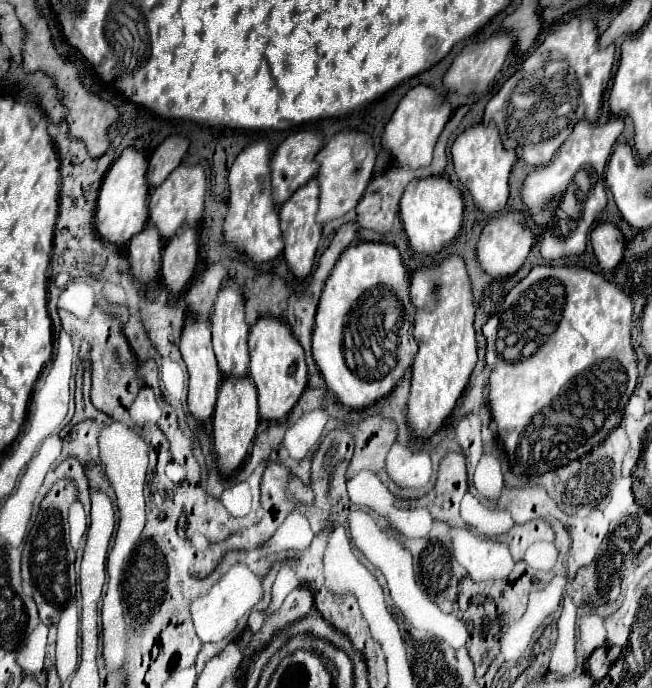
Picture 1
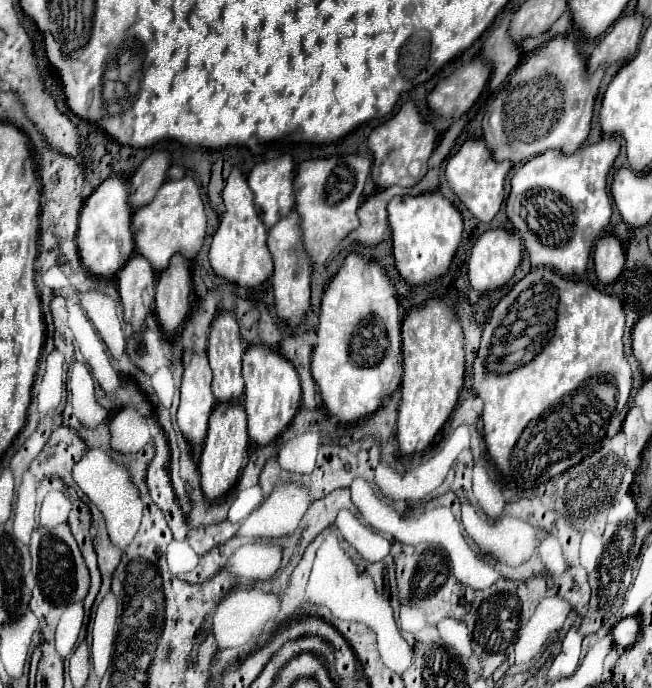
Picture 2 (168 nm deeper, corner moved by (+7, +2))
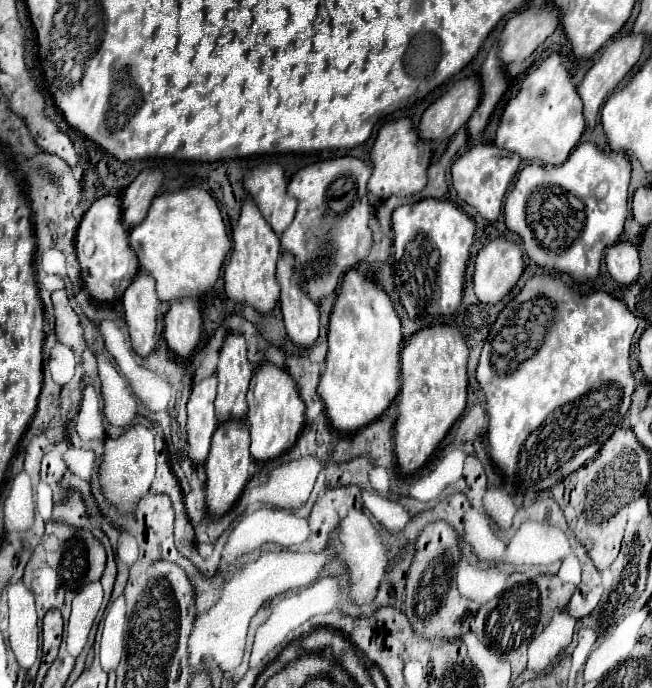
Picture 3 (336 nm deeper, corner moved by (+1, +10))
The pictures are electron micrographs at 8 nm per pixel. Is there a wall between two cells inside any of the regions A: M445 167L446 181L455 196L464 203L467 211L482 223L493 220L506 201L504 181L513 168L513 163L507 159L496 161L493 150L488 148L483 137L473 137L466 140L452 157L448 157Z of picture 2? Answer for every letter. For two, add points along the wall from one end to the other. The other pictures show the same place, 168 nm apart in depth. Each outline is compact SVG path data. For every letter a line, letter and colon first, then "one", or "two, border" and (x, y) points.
A: one

